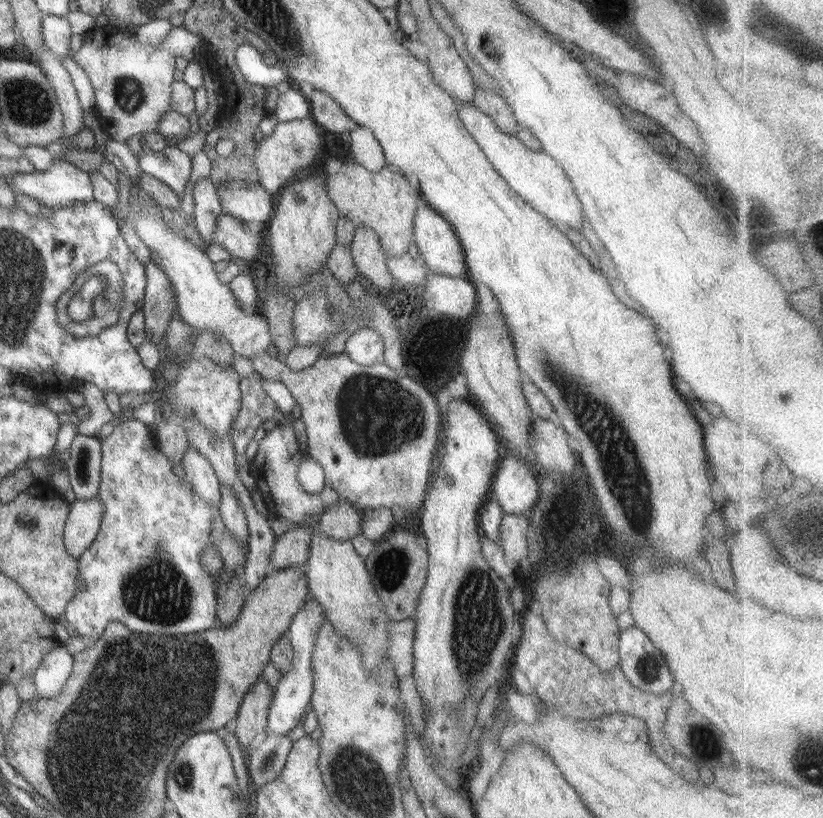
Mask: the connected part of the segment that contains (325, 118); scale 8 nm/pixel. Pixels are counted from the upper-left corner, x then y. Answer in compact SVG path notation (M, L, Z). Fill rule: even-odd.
M312 92L311 118L326 131L336 132L336 134L348 133L359 124L348 116L344 109L331 96L324 92Z

